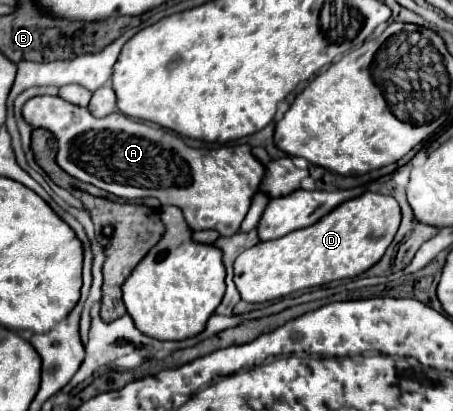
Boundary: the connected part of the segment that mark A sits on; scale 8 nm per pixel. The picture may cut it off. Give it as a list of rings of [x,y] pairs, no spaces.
[[[32,97],[24,103],[22,109],[24,121],[32,129],[46,129],[56,137],[58,155],[56,163],[72,177],[96,185],[120,199],[138,199],[138,197],[156,197],[162,205],[176,205],[184,211],[184,217],[192,231],[214,229],[222,237],[230,237],[238,231],[250,209],[250,197],[258,191],[264,177],[264,165],[252,155],[248,143],[221,145],[218,149],[192,149],[182,139],[166,129],[148,127],[128,119],[122,113],[112,113],[104,119],[90,115],[86,107],[72,105],[60,97]]]

